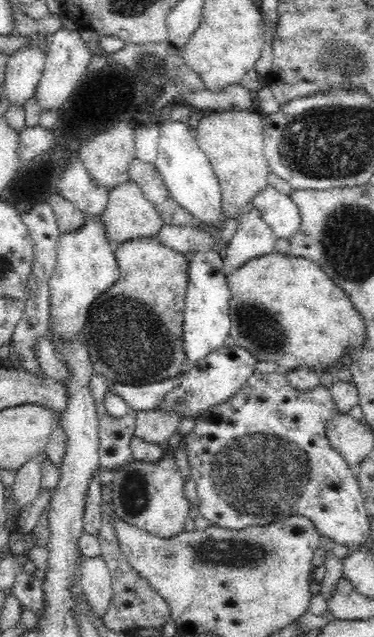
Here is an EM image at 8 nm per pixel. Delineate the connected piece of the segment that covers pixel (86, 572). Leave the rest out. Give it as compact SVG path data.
M101 555L83 556L79 561L79 583L92 609L103 616L112 599L113 590L112 574Z

